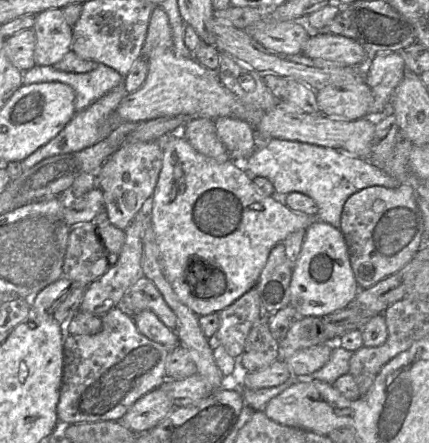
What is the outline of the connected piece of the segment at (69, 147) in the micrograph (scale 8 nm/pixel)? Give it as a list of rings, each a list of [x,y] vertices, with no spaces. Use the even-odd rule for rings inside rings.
[[[98,63],[97,67],[94,70],[87,73],[68,73],[56,70],[53,66],[36,65],[31,69],[23,72],[23,85],[31,85],[43,82],[59,82],[70,86],[75,92],[74,107],[76,113],[73,118],[66,124],[66,126],[53,139],[37,149],[34,153],[32,153],[29,157],[21,162],[22,170],[26,171],[34,167],[41,161],[54,156],[82,151],[85,148],[91,147],[104,140],[119,124],[113,124],[111,122],[111,119],[113,118],[118,105],[127,95],[124,89],[123,79],[124,77],[122,77],[116,70],[101,63]]]

